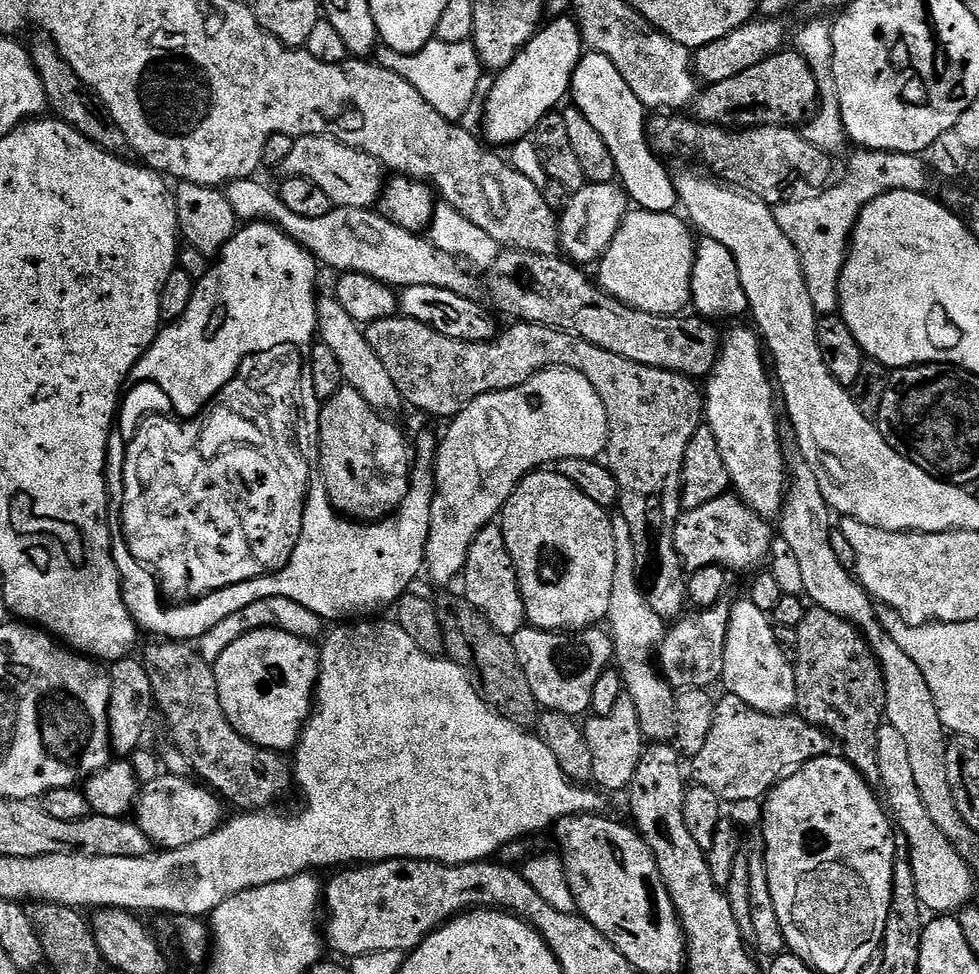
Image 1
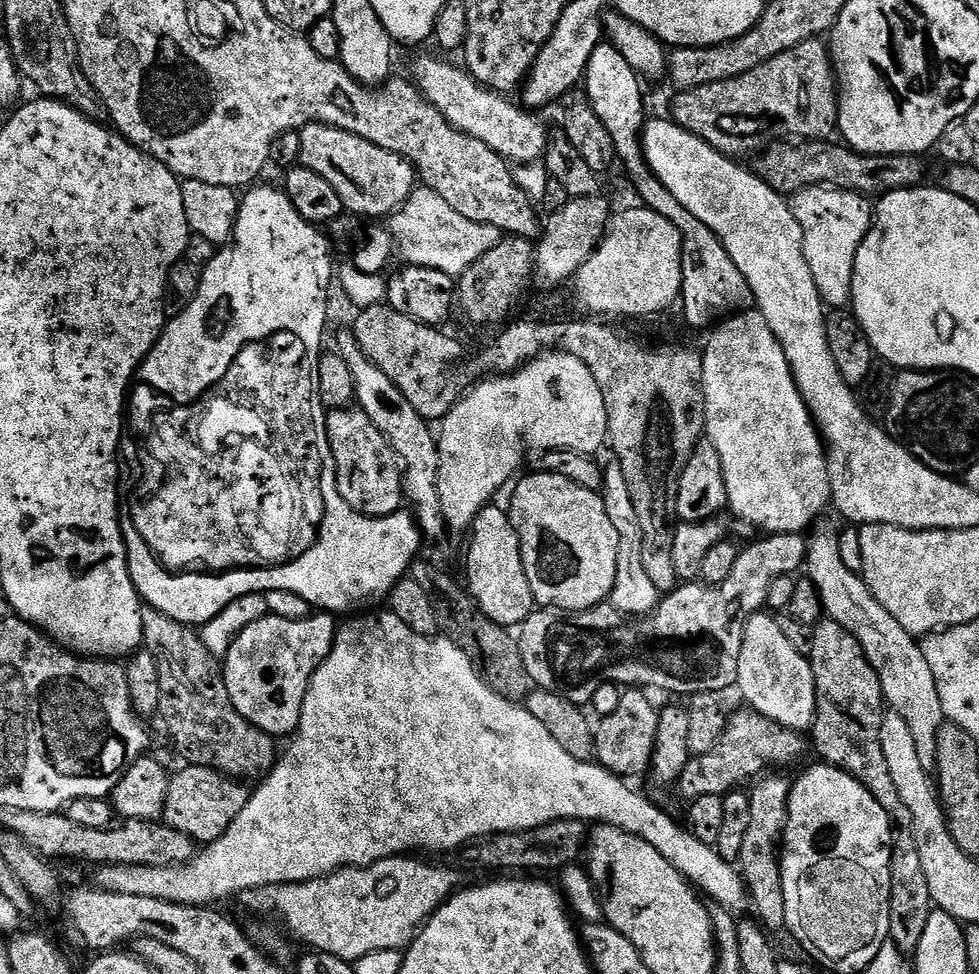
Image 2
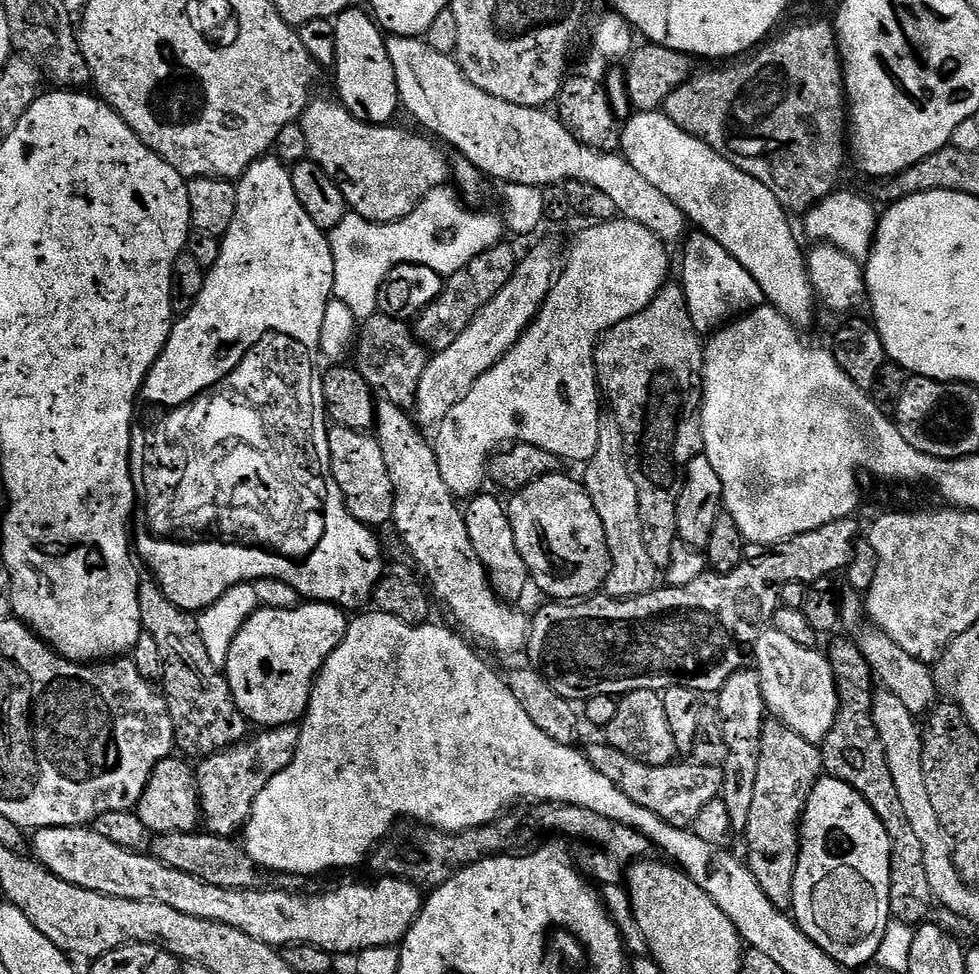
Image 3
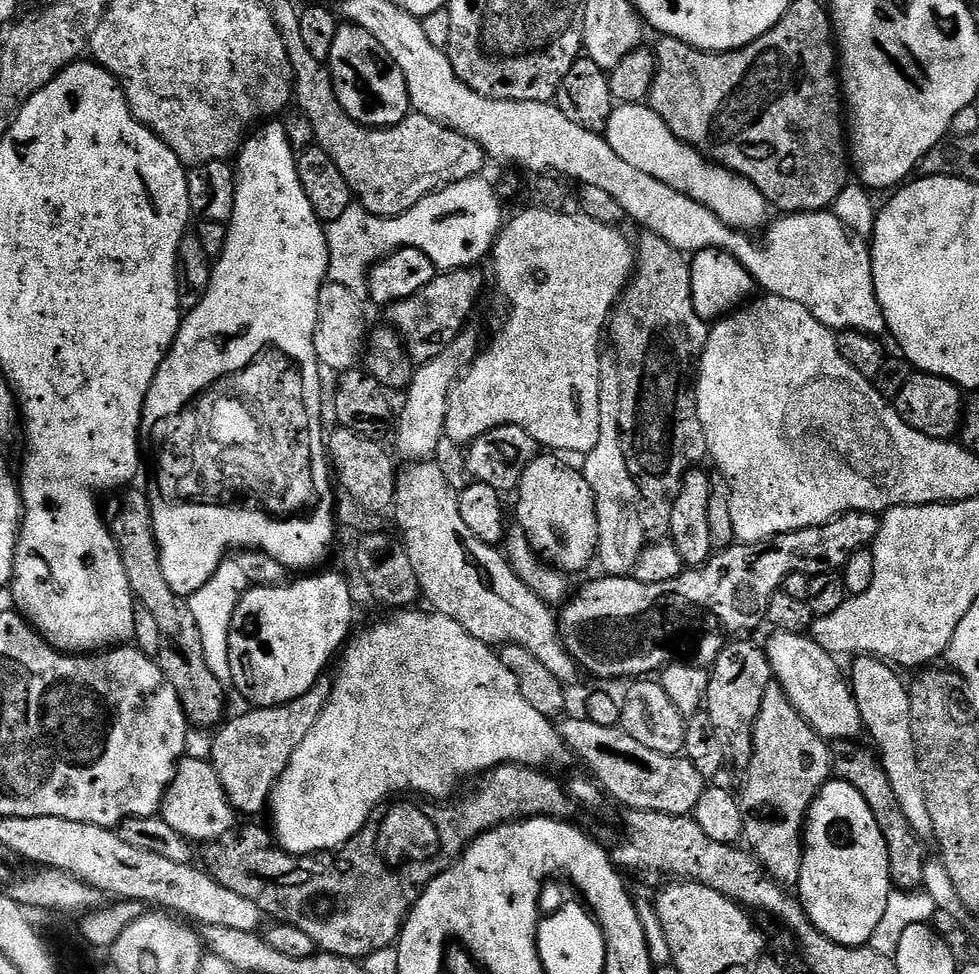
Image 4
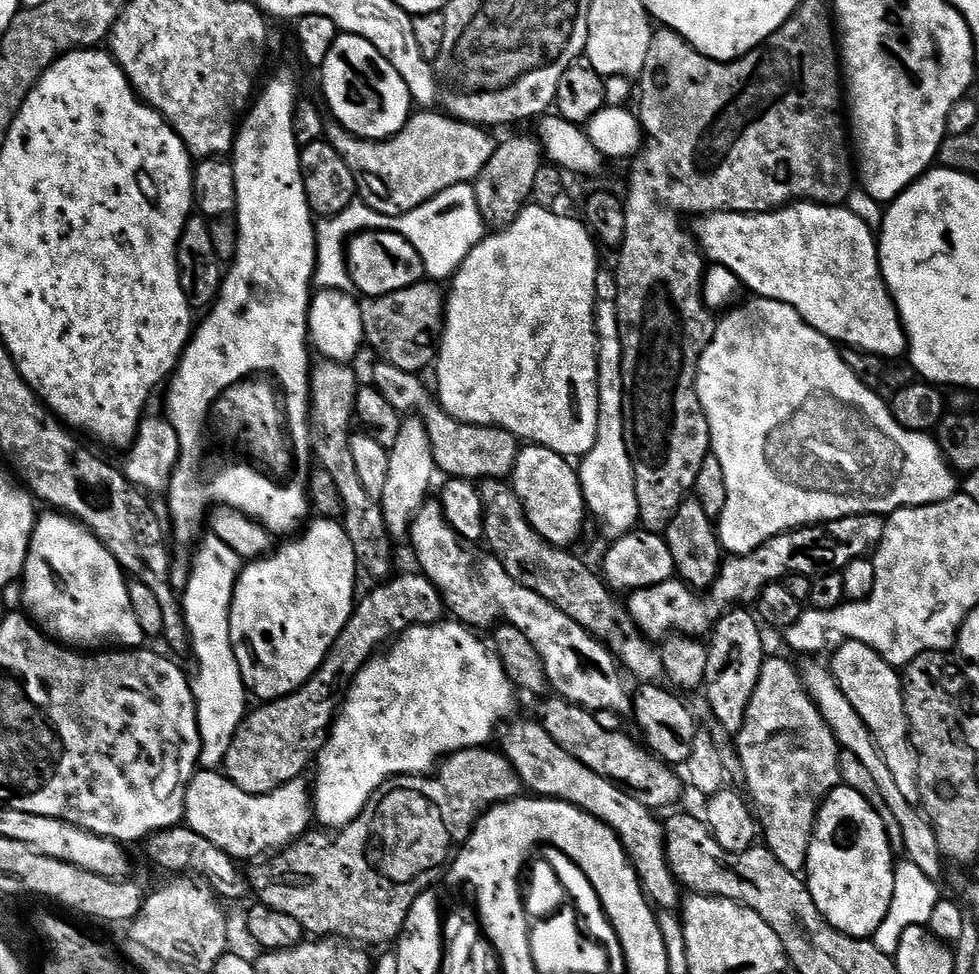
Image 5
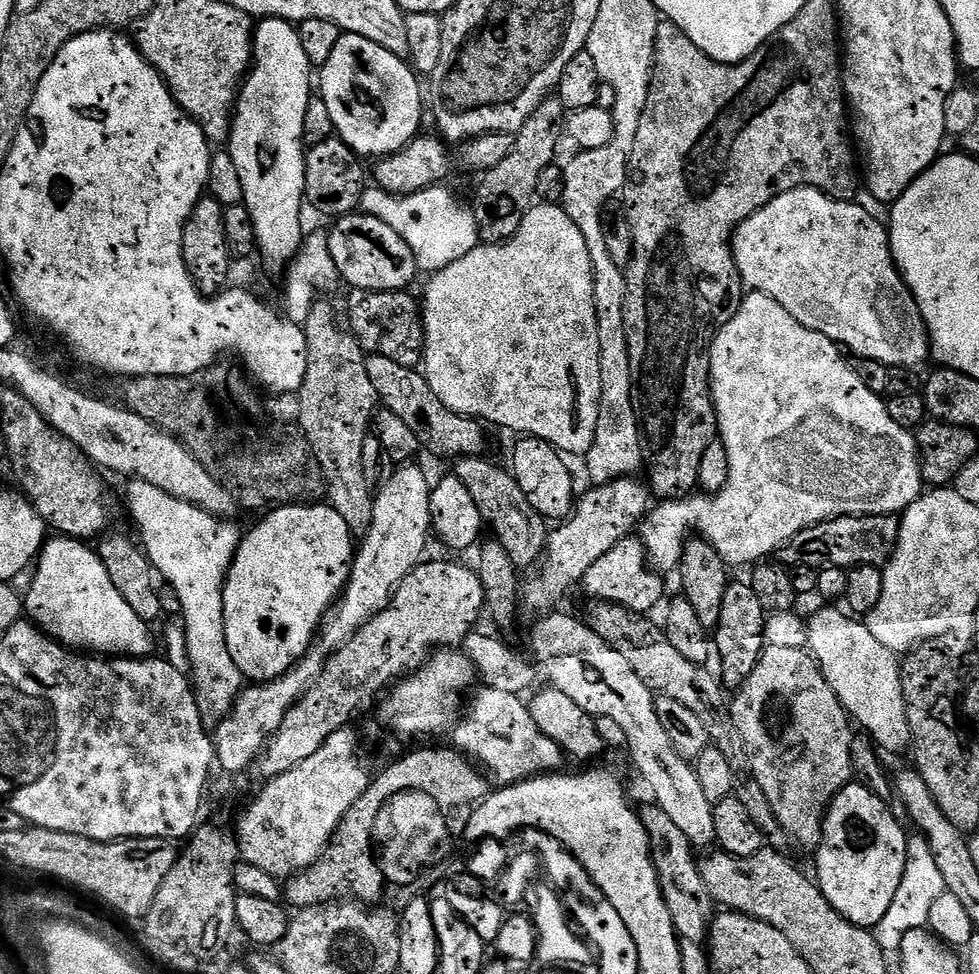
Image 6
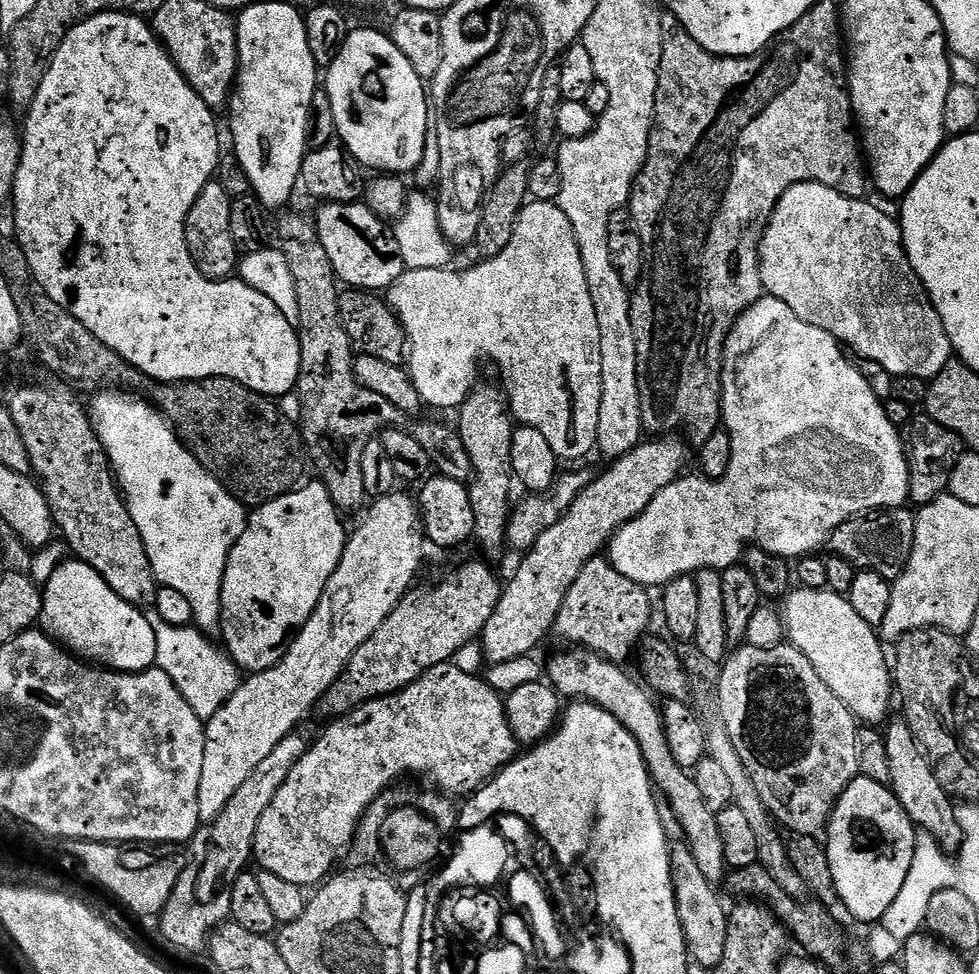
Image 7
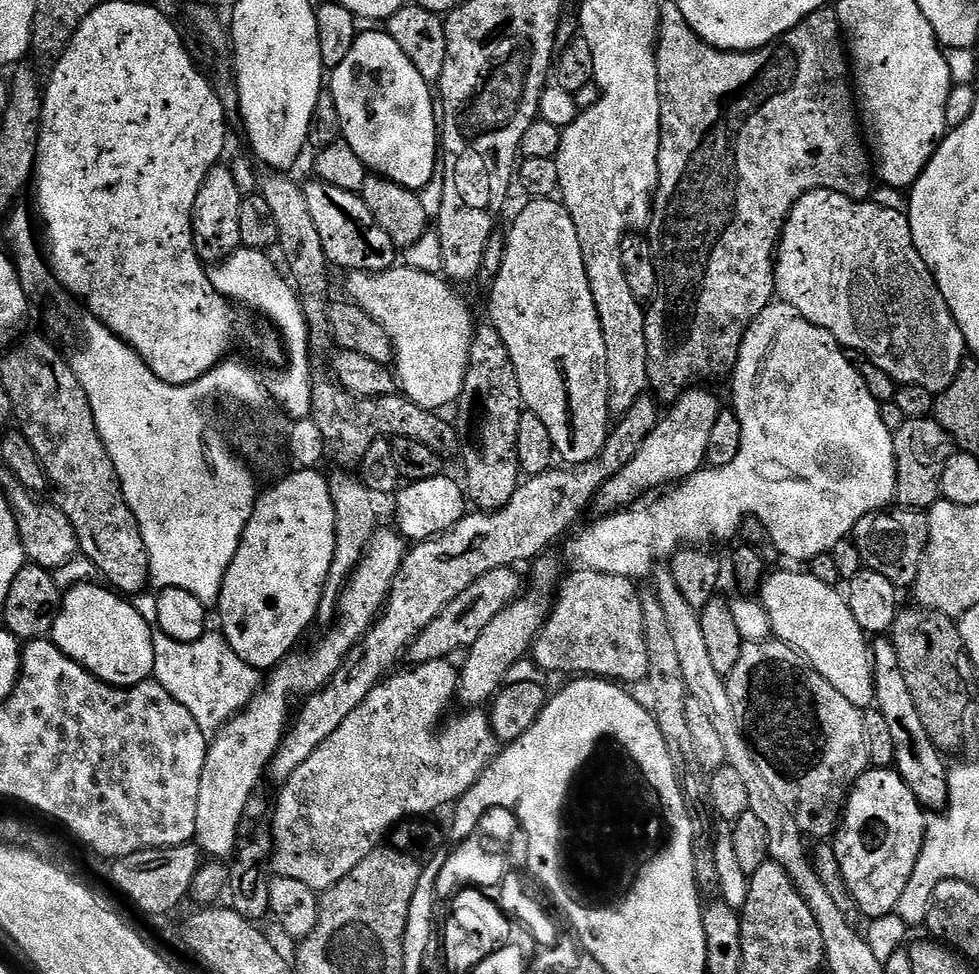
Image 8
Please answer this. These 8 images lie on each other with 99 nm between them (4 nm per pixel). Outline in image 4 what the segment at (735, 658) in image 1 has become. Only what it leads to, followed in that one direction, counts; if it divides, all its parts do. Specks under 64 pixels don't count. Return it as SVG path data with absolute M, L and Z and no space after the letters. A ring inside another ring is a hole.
M773 631L772 637L766 643L766 653L769 666L772 668L772 674L775 683L779 684L781 690L790 698L790 702L810 722L810 726L821 736L822 739L829 742L839 742L841 740L855 741L859 732L865 731L862 722L862 714L858 710L856 700L852 696L852 690L849 681L840 673L837 657L831 656L818 642L813 640L811 635L805 634L786 634L785 632Z

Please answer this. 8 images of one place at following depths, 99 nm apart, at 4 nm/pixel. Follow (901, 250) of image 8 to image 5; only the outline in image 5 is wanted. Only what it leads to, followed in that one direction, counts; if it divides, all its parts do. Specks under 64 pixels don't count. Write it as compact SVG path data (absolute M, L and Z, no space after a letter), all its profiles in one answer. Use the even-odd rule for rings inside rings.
M793 202L774 212L711 212L708 216L699 217L695 224L694 235L700 251L712 264L721 264L723 268L730 270L747 291L748 288L752 291L753 297L761 300L777 300L786 302L786 306L794 306L794 310L798 310L798 314L802 314L806 323L814 326L814 330L818 330L837 345L856 348L859 352L869 352L885 358L900 358L907 353L908 335L905 332L904 322L898 312L898 306L886 286L884 276L880 273L880 246L877 233L870 226L866 226L866 222L862 222L862 218L858 218L858 214L854 214L846 206Z

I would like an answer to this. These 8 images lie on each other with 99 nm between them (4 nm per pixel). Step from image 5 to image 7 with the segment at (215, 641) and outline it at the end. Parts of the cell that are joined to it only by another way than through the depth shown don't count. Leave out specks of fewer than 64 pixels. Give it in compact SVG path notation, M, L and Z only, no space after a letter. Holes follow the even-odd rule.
M101 390L91 400L90 415L96 433L108 454L108 462L118 481L124 503L130 510L130 518L134 518L134 526L138 526L138 534L142 534L142 542L146 546L157 585L179 590L189 600L192 619L201 632L219 633L226 562L238 538L242 538L246 530L249 509L232 489L200 465L194 453L172 427L171 419L147 399L124 390Z

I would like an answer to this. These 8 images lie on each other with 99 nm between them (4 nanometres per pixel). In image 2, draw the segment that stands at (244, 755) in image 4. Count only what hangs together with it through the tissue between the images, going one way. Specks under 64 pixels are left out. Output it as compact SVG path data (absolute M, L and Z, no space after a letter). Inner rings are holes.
M188 764L168 781L163 823L174 830L182 830L182 834L195 840L197 845L213 844L218 838L222 838L222 834L226 834L230 822L234 822L234 818L242 814L250 795L250 788L244 784L247 783L224 776L213 768Z

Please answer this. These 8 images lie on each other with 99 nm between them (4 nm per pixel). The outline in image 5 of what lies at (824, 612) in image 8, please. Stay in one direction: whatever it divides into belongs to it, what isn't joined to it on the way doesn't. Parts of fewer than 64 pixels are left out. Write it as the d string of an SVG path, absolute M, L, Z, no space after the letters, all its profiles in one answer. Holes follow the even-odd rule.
M853 640L844 641L831 653L830 659L832 677L838 682L842 694L846 694L850 706L854 706L858 718L862 718L862 722L870 730L872 741L878 746L878 754L882 754L894 783L900 787L900 792L907 800L919 801L920 756L914 750L912 735L908 729L901 673L886 663L877 652Z

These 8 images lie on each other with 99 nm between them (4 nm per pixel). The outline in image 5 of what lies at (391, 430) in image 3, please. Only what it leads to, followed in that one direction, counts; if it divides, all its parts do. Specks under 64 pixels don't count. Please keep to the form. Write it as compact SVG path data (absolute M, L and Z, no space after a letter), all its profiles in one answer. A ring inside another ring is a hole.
M425 502L418 510L412 523L410 541L416 551L416 560L420 563L419 571L441 593L445 609L449 613L452 611L459 623L473 630L492 630L501 622L520 629L538 650L538 658L545 667L551 691L557 697L569 700L591 713L627 713L630 692L624 689L625 677L616 657L552 602L514 582L491 551L464 538L445 518L442 504L432 503Z

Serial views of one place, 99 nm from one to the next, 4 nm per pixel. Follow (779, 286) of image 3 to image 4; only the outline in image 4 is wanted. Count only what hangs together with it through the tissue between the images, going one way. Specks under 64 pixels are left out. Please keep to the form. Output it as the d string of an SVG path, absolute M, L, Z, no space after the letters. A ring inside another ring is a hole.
M647 103L613 107L608 119L606 139L622 162L630 162L630 166L642 170L642 174L650 174L650 178L664 182L666 186L698 202L726 226L752 234L755 228L763 229L769 223L768 200L745 176L711 163L708 157L679 140L670 126L666 126L666 122L662 122L662 118L658 118L656 111Z

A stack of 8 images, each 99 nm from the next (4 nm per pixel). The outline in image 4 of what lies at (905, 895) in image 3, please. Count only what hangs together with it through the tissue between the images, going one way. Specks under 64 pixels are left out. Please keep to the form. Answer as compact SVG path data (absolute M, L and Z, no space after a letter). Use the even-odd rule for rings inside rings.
M841 740L831 745L832 771L835 779L846 782L866 798L866 806L874 814L878 822L878 830L882 830L882 838L886 838L886 850L890 858L890 874L892 883L900 890L916 890L924 882L924 862L922 841L916 831L906 822L906 814L902 814L902 806L898 806L898 798L894 798L894 790L890 786L890 778L886 778L886 770L879 759L871 751L860 745L860 742Z

